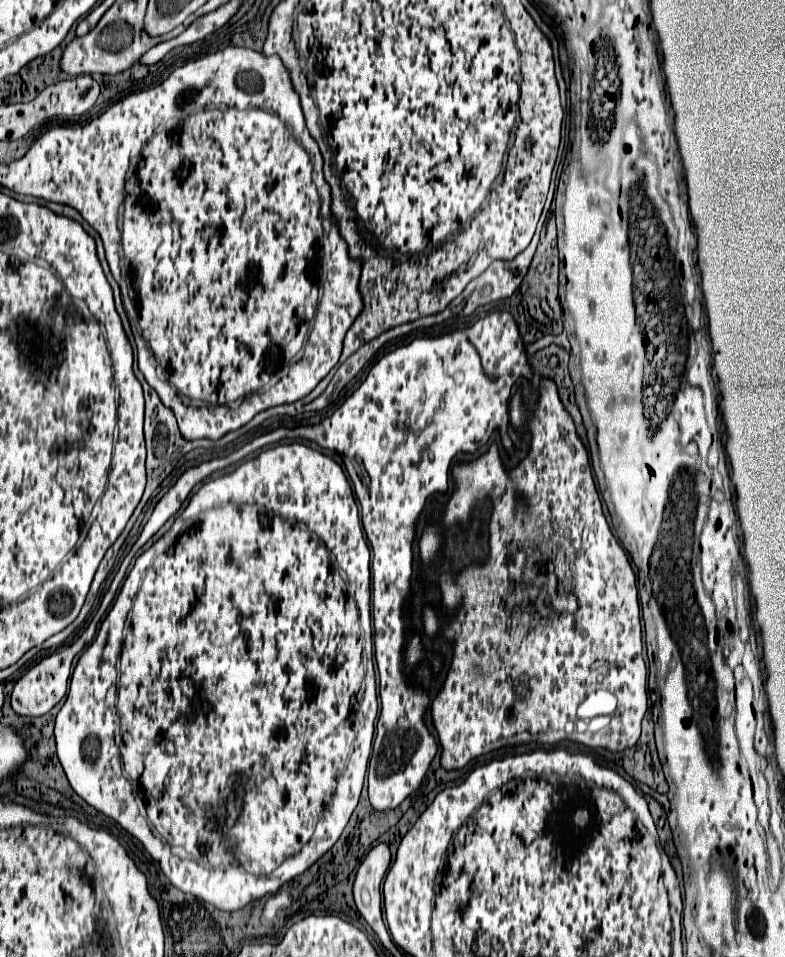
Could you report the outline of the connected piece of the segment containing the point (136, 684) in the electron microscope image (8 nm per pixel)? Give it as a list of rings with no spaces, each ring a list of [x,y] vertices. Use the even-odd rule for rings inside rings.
[[[302,443],[278,445],[262,450],[258,457],[248,459],[240,467],[236,467],[236,471],[204,483],[200,491],[192,495],[188,507],[176,517],[170,531],[164,533],[164,537],[160,537],[150,549],[146,549],[136,558],[105,619],[109,623],[106,621],[100,627],[90,647],[78,659],[76,669],[72,673],[70,691],[62,709],[56,715],[54,733],[58,759],[72,789],[88,805],[112,817],[128,833],[140,839],[146,851],[160,863],[164,875],[176,889],[190,893],[218,907],[220,911],[242,909],[250,901],[276,893],[280,885],[304,873],[338,841],[360,799],[364,773],[372,753],[372,737],[379,703],[372,640],[371,550],[364,539],[359,507],[352,490],[342,467],[332,457],[326,457],[322,452]],[[122,633],[124,643],[108,647],[108,639],[114,637],[122,641]],[[118,715],[122,747],[118,747],[116,743]]]

